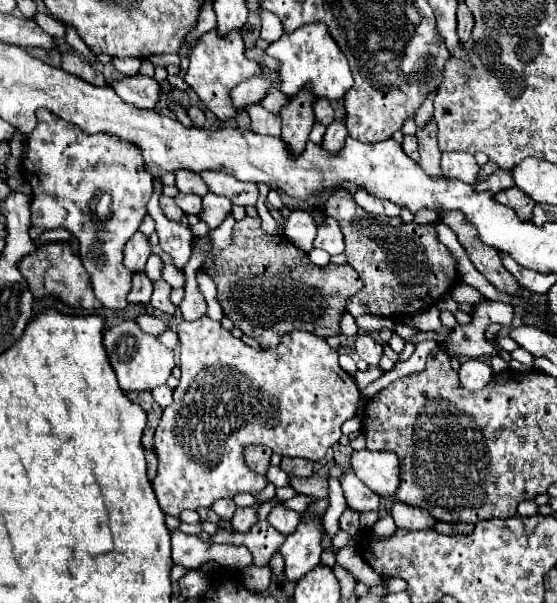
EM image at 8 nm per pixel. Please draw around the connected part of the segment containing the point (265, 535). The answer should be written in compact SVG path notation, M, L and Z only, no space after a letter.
M267 519L257 521L247 533L239 533L235 531L223 531L219 529L213 537L209 537L211 543L236 544L249 547L249 551L253 553L255 565L267 565L271 555L279 551L281 543L285 541L285 537L279 535L279 531L275 531Z

